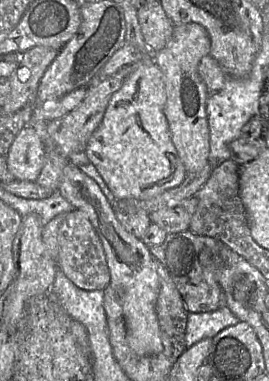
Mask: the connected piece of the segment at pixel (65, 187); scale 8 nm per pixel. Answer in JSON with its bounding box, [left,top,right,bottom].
[57,161,163,356]

